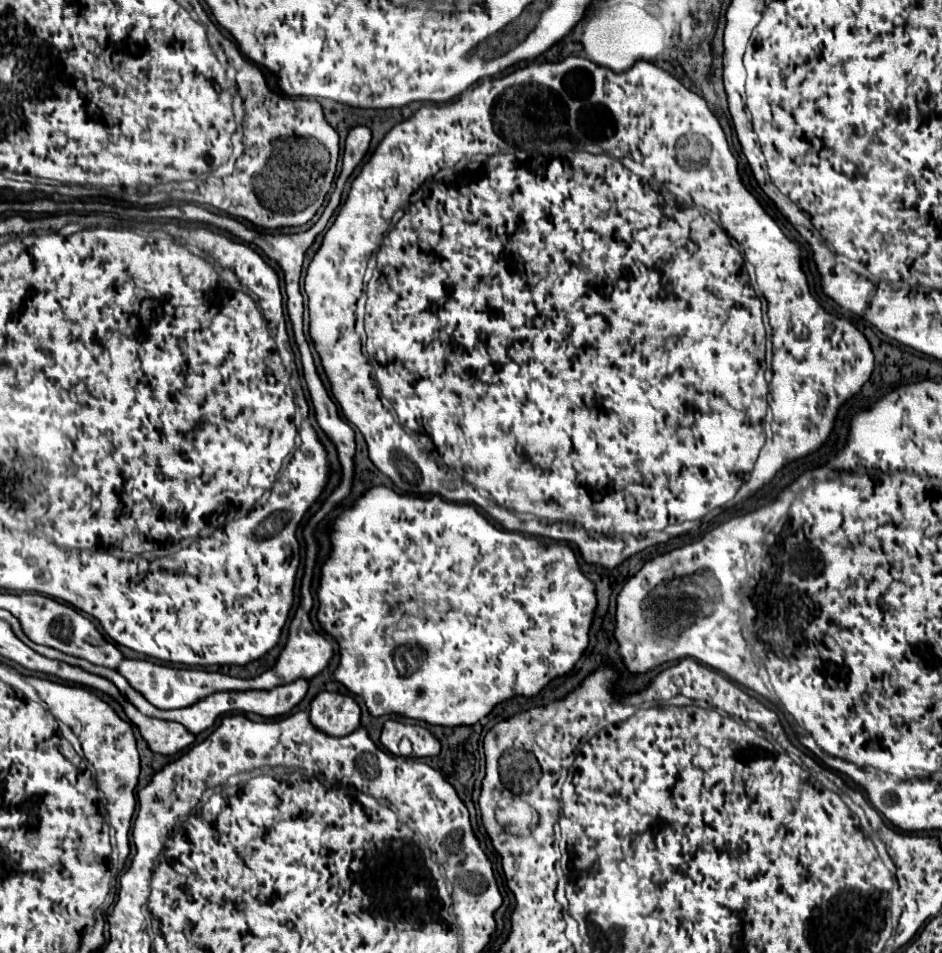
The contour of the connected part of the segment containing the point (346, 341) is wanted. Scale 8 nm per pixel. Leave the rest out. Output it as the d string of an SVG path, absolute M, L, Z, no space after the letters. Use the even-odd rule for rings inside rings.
M568 56L568 58L564 58L564 60L562 60L562 62L540 62L540 64L528 64L528 66L522 66L522 68L514 68L514 70L512 70L512 72L508 72L508 74L502 74L502 76L498 76L498 78L494 78L494 76L492 76L492 78L484 78L484 80L482 80L482 82L480 82L480 84L478 84L478 86L476 86L476 88L472 88L472 90L466 90L466 92L464 92L464 94L460 94L460 98L458 98L458 100L456 100L456 102L448 102L448 104L440 104L440 106L422 106L422 108L420 108L420 110L418 110L418 112L416 112L416 114L414 114L414 116L410 116L410 118L408 118L408 120L404 120L404 122L400 122L400 124L396 124L396 126L394 126L394 128L392 128L392 130L390 130L390 132L388 132L388 134L386 134L386 136L384 136L384 140L382 140L382 142L380 142L380 144L378 144L378 148L376 148L376 150L374 150L374 154L372 154L372 156L370 156L370 160L368 160L368 162L366 162L366 164L364 164L364 166L362 166L362 172L360 172L360 174L358 174L358 178L356 178L356 180L354 180L354 182L352 182L352 188L350 188L350 192L348 192L348 198L346 198L346 202L344 202L344 204L342 204L342 208L340 208L340 212L338 212L338 216L336 216L336 220L334 220L334 224L332 224L332 228L330 228L330 230L328 230L328 232L326 232L326 236L324 236L324 242L322 242L322 246L320 246L320 250L318 250L318 252L316 252L316 256L314 256L314 258L312 258L312 262L310 262L310 266L308 266L308 270L306 270L306 278L304 278L304 290L306 290L306 294L308 294L308 316L310 316L310 332L308 332L308 334L310 334L310 340L312 340L312 342L314 342L314 348L316 348L316 352L318 352L318 356L320 356L320 362L322 362L322 368L324 368L324 374L326 374L326 378L328 378L328 382L330 382L330 390L332 390L332 394L334 394L334 398L336 398L336 402L338 402L338 404L340 404L340 408L342 408L342 410L344 410L344 416L346 416L346 420L348 420L348 422L350 422L350 424L354 424L354 426L356 426L356 428L358 428L358 430L360 430L360 432L362 432L362 436L364 436L364 440L366 440L366 444L368 444L368 456L370 456L370 460L372 460L372 462L374 462L374 466L376 466L376 468L378 468L378 470L380 470L380 472L382 472L382 474L386 474L386 476L388 476L388 478L390 478L390 480L392 480L392 482L394 482L394 484L396 484L396 486L398 486L398 488L400 488L400 490L402 490L402 492L406 492L406 494L440 494L440 496L442 496L442 498L446 498L446 500L454 500L454 502L468 502L468 504L476 504L476 506L480 506L480 508L482 508L482 510L484 510L484 512L486 512L486 514L490 514L490 516L492 516L492 518L494 518L494 520L496 520L496 522L498 522L498 524L500 524L500 526L502 526L502 528L506 528L506 530L510 530L510 532L522 532L522 534L532 534L532 536L542 536L542 538L550 538L550 540L554 540L554 542L568 542L568 544L576 544L576 546L578 546L578 548L580 548L580 554L582 554L582 558L584 558L584 560L586 560L586 562L590 562L590 564L600 564L600 566L604 566L604 568L616 568L616 566L618 566L618 564L622 564L622 562L624 562L624 560L626 560L626 558L630 558L630 556L632 556L632 555L634 555L634 554L637 554L637 553L640 553L640 552L642 552L642 551L643 551L643 550L645 550L645 548L648 548L648 547L650 547L650 546L653 546L653 545L656 545L656 544L660 544L660 543L665 543L665 542L667 542L667 541L669 541L669 540L670 540L670 539L673 539L673 538L675 538L675 537L677 537L677 536L681 536L681 535L684 535L684 534L687 534L687 533L689 533L689 532L692 532L692 531L694 531L694 530L695 530L695 529L694 529L694 523L696 523L696 522L701 522L701 521L698 521L698 520L703 520L703 519L705 519L705 520L707 520L707 519L710 519L710 518L711 518L711 517L713 517L713 516L714 516L714 517L715 517L715 516L717 516L717 515L718 515L718 514L720 514L720 513L721 513L721 512L723 512L723 511L724 511L724 510L725 510L725 508L726 508L726 510L727 510L727 509L728 509L728 507L729 507L729 508L730 508L730 507L732 507L732 506L734 506L734 505L735 505L735 504L736 504L736 503L737 503L737 502L738 502L738 499L737 499L737 493L738 493L738 488L740 488L740 486L742 486L742 482L744 482L744 480L746 480L746 478L748 478L748 474L750 474L750 472L752 472L752 474L750 474L750 478L748 478L748 482L746 482L746 484L744 484L744 488L746 488L746 486L748 486L748 490L746 490L746 492L744 492L744 488L742 488L742 490L740 490L740 500L744 500L744 498L750 498L750 496L752 496L752 494L754 494L754 492L756 492L756 490L758 490L758 488L762 488L762 486L764 486L764 484L766 484L766 482L768 482L768 480L772 480L772 478L774 478L774 474L776 474L776 472L778 472L778 470L780 470L780 468L782 468L782 466L784 466L784 464L786 464L786 462L790 462L790 460L794 460L794 458L802 458L802 456L806 456L806 454L810 454L810 452L812 452L812 450L816 450L816 448L818 448L818 446L822 446L822 444L824 444L824 442L826 442L826 440L828 440L828 436L830 436L830 432L832 432L832 426L834 426L834 418L836 418L836 412L838 412L838 408L840 408L840 404L842 404L842 402L846 402L846 400L848 400L848 398L850 398L850 396L854 396L854 394L856 394L856 392L860 392L860 388L862 388L862 386L864 386L864 384L866 384L866 382L868 382L868 378L870 378L870 374L872 374L872 370L874 370L874 354L872 354L872 350L870 350L870 344L868 344L868 340L866 340L866 338L864 338L864 334L862 334L862 332L858 332L858 328L856 328L856 326L852 326L852 324L850 324L850 322L848 322L848 320L846 320L846 318L836 318L836 316L830 316L830 314L826 314L826 312L824 312L824 308L822 308L822 306L820 306L820 304L818 304L818 302L816 302L816 300L814 300L814 298L812 298L812 296L810 296L810 292L808 292L808 282L806 282L806 276L804 276L804 272L803 272L803 270L800 270L800 250L798 250L798 244L797 244L797 243L795 243L795 242L790 242L790 240L788 240L788 238L786 238L786 236L784 236L784 234L782 234L782 230L780 230L780 228L778 228L778 226L776 226L776 222L774 222L774 220L772 220L772 218L770 218L770 216L768 216L768 214L766 214L766 212L764 212L764 208L762 208L762 206L760 206L760 204L758 204L758 200L756 200L756 198L754 198L754 196L752 196L752 194L750 194L750 192L748 192L748 190L746 190L746 188L744 188L744 184L742 184L742 180L740 180L740 176L738 176L738 164L736 164L736 158L734 158L734 156L732 156L732 152L730 152L730 146L728 146L728 142L726 142L726 136L724 136L724 132L722 132L722 126L720 126L720 122L718 122L718 120L716 120L716 116L714 116L714 114L712 114L712 112L710 112L710 110L708 110L708 106L706 106L706 102L704 102L704 100L702 100L702 98L700 98L700 96L698 96L698 94L694 94L694 92L690 92L690 90L688 90L688 88L684 88L684 86L682 86L682 82L680 82L680 80L676 80L676 78L674 78L674 76L672 76L672 74L668 74L668 72L666 72L666 70L662 70L662 68L658 68L658 66L654 66L654 64L650 64L650 62L644 62L644 60L640 60L640 64L634 64L634 66L632 66L632 68L630 68L630 70L628 70L628 72L620 72L620 74L616 74L616 72L612 72L612 70L610 70L610 68L604 68L604 66L598 66L598 64L594 64L594 62L590 62L590 60L586 60L586 58L578 58L578 56ZM688 134L696 134L696 136L704 136L704 140L708 140L708 148L706 148L706 150L704 150L704 168L700 168L700 170L696 170L696 168L694 168L694 170L686 170L686 168L684 168L684 166L680 166L680 164L678 164L678 160L676 160L676 152L674 152L674 150L676 150L676 144L678 144L678 140L680 140L680 138L684 138L684 136L688 136ZM586 144L598 144L598 146L600 146L600 148L602 148L602 150L604 150L604 152L618 152L618 158L612 158L612 156L610 156L610 154L590 154L590 152L586 152L586 150L584 150L584 146L586 146ZM623 159L627 159L627 160L628 160L628 159L629 159L629 166L628 166L628 170L626 170L626 168L624 168L624 166L622 166L622 164L620 164L620 162L618 162L618 160L619 160L619 161L621 161L621 160L623 160ZM398 210L402 210L402 212L404 212L404 214L402 214L402 218L400 218L400 220L398 220L398 222L396 222L396 224L392 224L392 218L394 218L394 214L396 214L396 212L398 212ZM740 248L742 248L742 252L744 252L744 256L746 256L746 260L748 260L748 262L750 262L750 264L752 264L752 266L754 266L754 268L756 268L756 282L758 282L758 286L760 286L760 290L762 290L762 296L764 296L764 298L766 298L766 302L768 302L768 320L770 320L770 326L772 326L772 350L774 350L774 352L772 352L772 374L774 374L774 376L772 376L772 382L770 382L770 386L768 386L768 388L770 388L770 392L769 392L769 408L770 408L770 410L771 410L771 416L772 416L772 420L764 420L764 414L766 414L766 394L768 394L768 392L766 392L766 380L764 380L764 370L766 370L766 362L764 362L764 350L766 350L766 328L764 328L764 320L762 320L762 302L760 302L760 298L758 298L758 296L756 296L756 292L754 292L754 288L752 288L752 286L750 286L750 282L748 282L748 274L746 274L746 268L744 268L744 256L742 256L742 254L740 254ZM376 250L378 250L378 268L376 268L376 272L374 272L374 276L372 276L372 280L370 280L370 282L368 282L368 284L367 284L367 290L366 290L366 294L367 294L367 296L368 296L368 299L367 299L367 302L366 302L366 334L367 334L367 335L368 335L368 340L366 340L366 350L368 350L368 356L370 356L370 362L368 362L368 358L366 358L366 356L364 356L364 354L362 354L362 344L360 344L360 336L358 336L358 332L356 332L356 300L358 300L358 298L360 298L360 294L362 294L362 278L364 278L364 270L366 270L366 267L367 267L367 264L368 264L368 258L370 258L370 254L372 254L372 252L376 252ZM372 368L374 368L374 378L382 378L382 382L384 382L384 397L383 397L383 396L382 396L382 395L381 395L381 393L380 393L380 392L378 392L378 388L376 388L376 382L374 382L374 380L372 380ZM482 490L484 490L484 492L488 492L488 498L484 498L484 496L482 496L482 494L480 494L480 492L482 492Z

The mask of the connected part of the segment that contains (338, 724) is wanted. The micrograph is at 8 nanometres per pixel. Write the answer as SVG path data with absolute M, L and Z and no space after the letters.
M320 692L310 702L310 722L328 736L348 736L360 726L360 708L352 696Z

